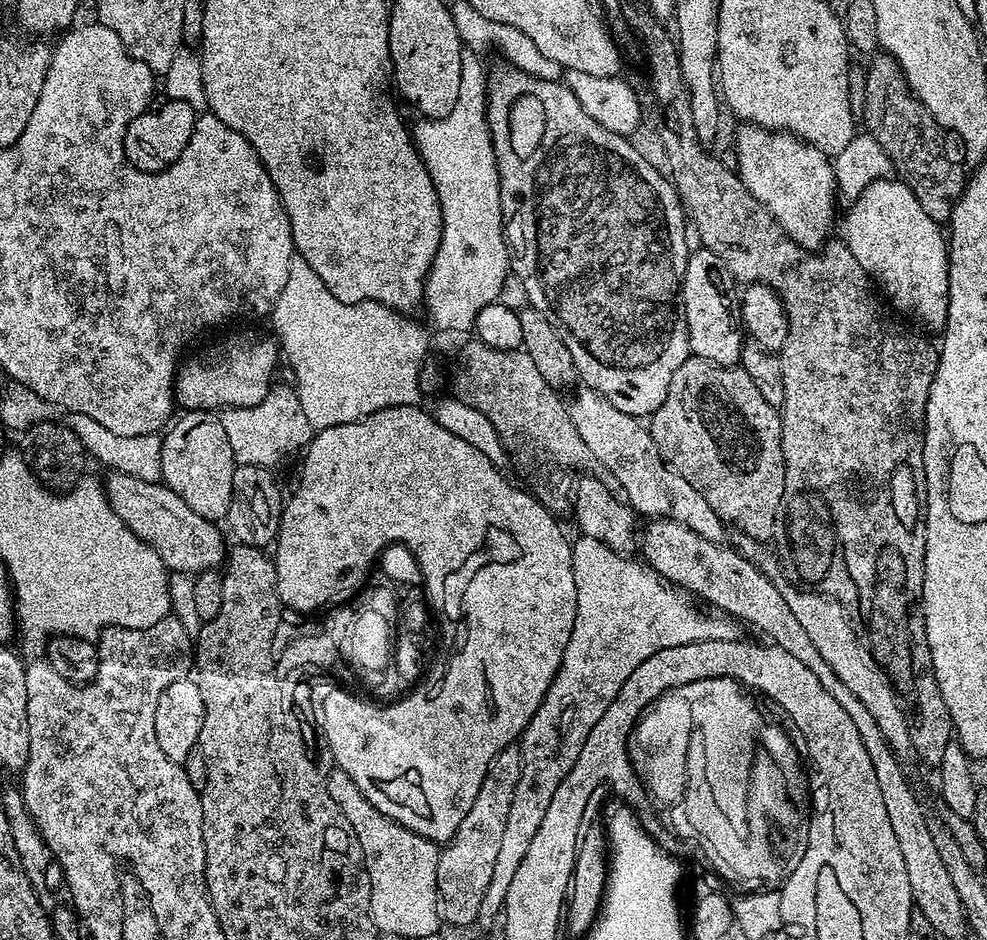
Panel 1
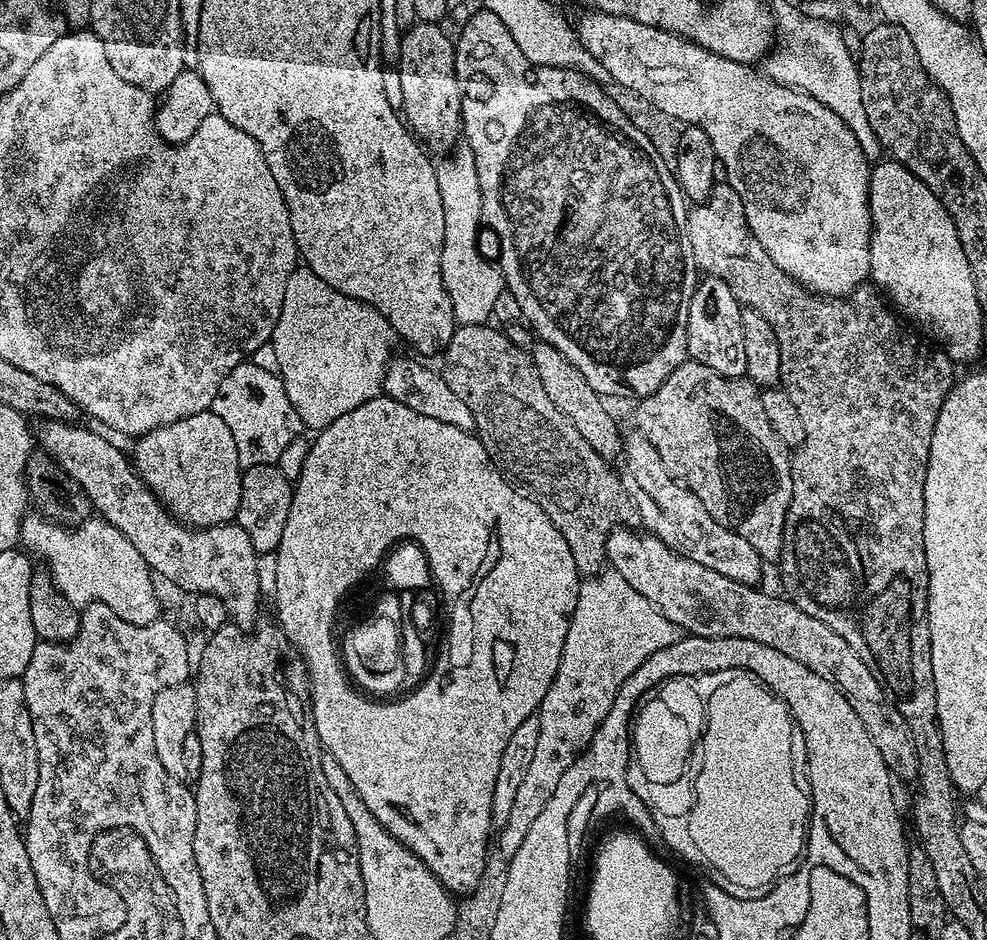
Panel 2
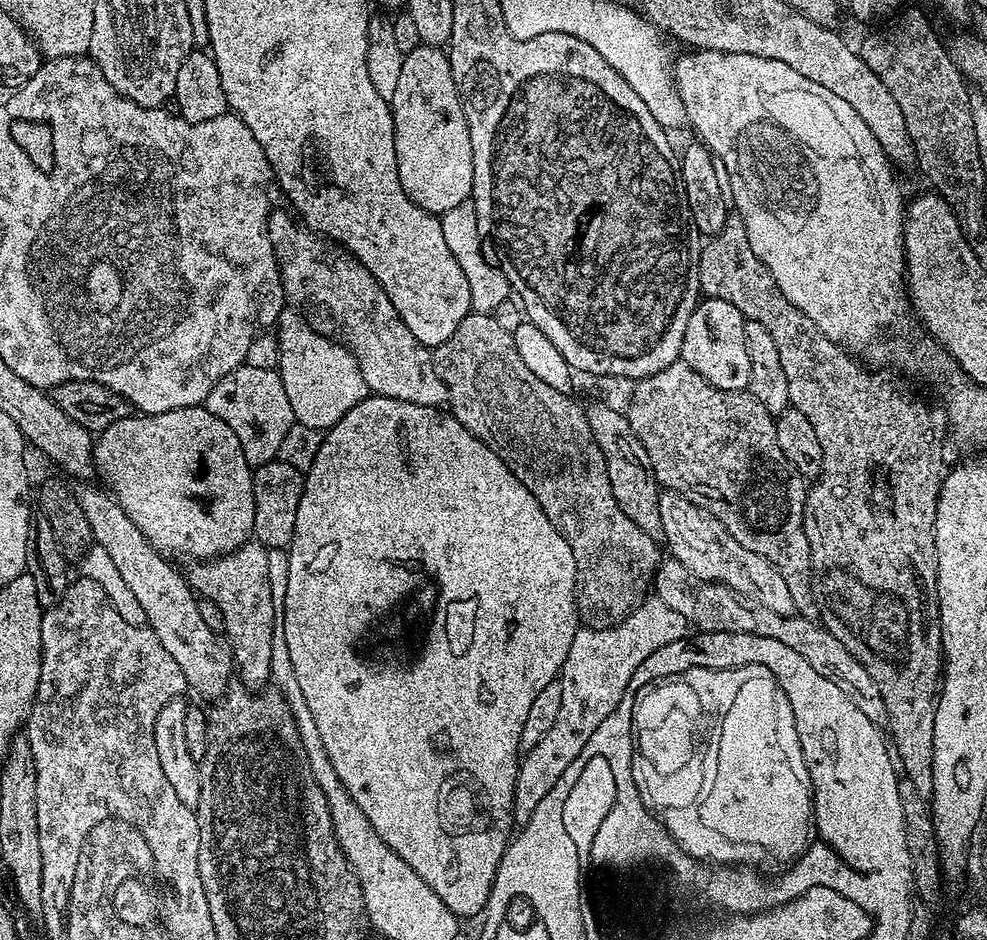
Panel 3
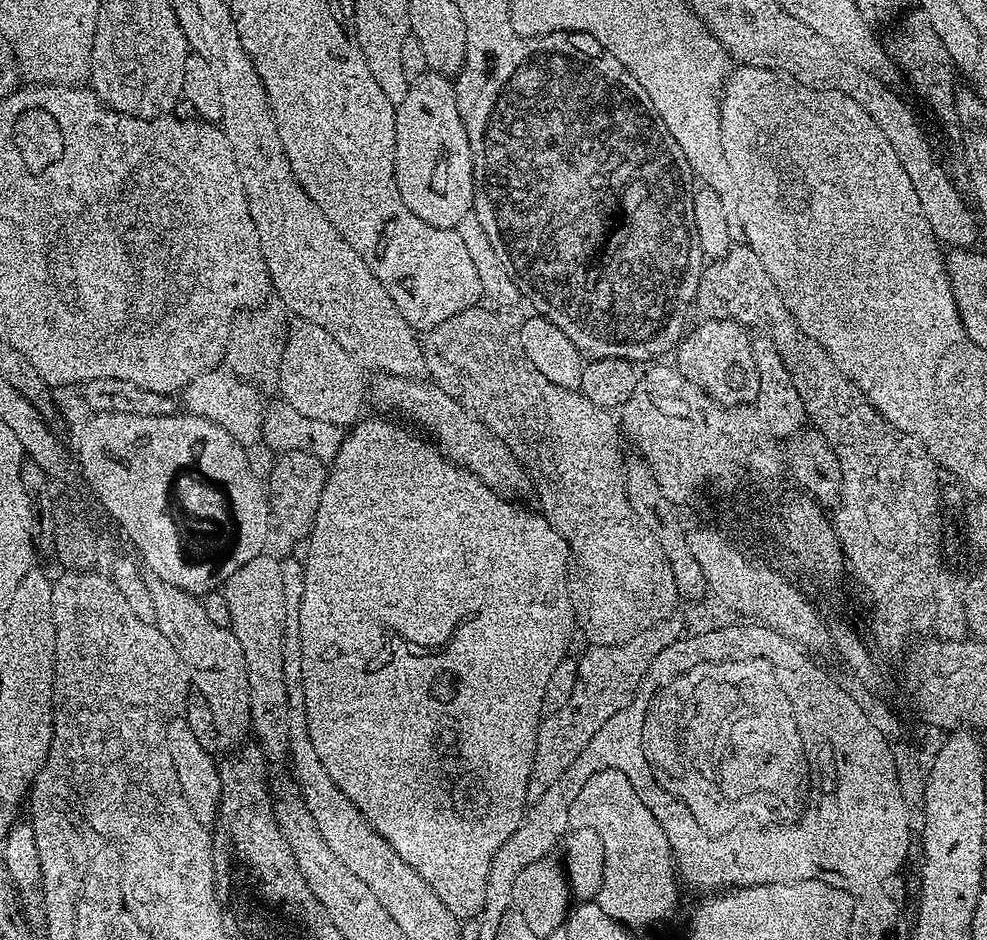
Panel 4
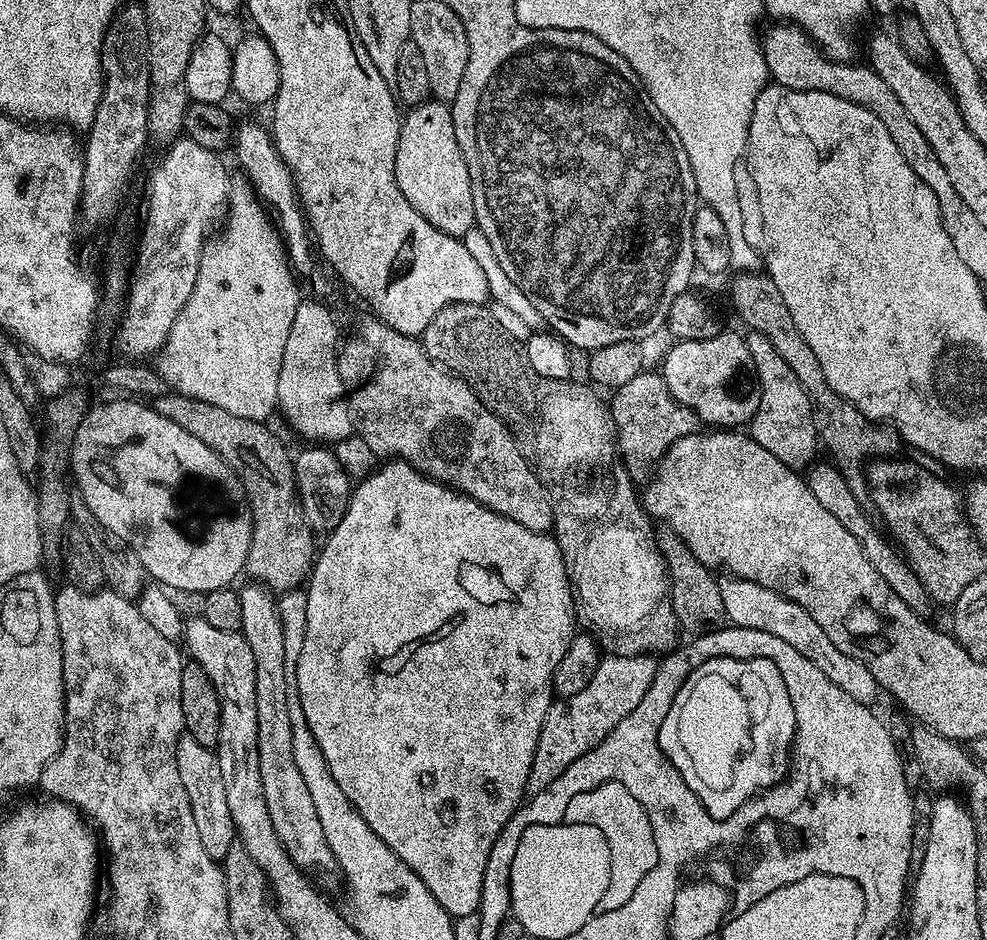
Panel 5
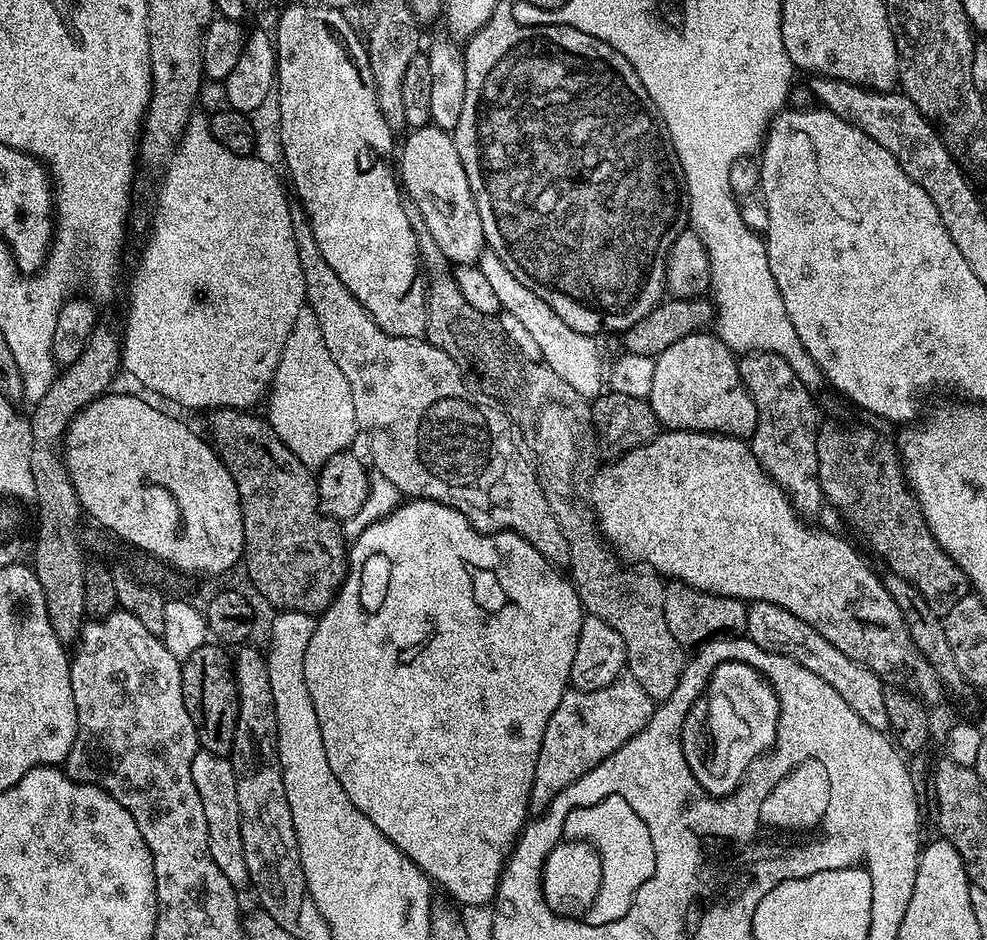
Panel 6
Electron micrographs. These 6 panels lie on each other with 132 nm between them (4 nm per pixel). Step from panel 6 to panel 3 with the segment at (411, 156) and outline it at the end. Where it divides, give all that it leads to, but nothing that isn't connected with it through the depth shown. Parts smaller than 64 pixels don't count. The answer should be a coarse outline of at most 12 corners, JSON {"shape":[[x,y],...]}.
{"shape":[[443,47],[390,97],[402,190],[443,214],[472,195],[470,130]]}

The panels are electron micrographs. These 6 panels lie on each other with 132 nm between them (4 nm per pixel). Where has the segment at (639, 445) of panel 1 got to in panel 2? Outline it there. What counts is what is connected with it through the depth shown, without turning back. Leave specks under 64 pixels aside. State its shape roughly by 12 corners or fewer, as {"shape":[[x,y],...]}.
{"shape":[[639,430],[618,475],[640,524],[734,582],[761,583],[762,557],[710,518]]}

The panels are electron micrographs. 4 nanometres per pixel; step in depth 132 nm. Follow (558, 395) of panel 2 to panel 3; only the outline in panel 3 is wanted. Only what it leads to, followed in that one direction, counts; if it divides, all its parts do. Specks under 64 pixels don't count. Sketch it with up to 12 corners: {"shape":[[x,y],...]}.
{"shape":[[587,409],[614,502],[663,541],[661,489],[621,409]]}

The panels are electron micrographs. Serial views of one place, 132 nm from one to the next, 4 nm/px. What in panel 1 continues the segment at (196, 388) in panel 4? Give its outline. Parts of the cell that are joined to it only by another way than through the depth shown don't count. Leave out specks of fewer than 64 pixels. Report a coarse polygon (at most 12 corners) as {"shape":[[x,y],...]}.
{"shape":[[295,389],[218,415],[240,465],[274,468],[314,435]]}

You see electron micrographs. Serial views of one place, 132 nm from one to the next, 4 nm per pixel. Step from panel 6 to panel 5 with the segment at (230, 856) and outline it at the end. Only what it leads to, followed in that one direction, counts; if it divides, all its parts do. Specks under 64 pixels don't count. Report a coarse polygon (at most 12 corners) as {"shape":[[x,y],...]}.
{"shape":[[180,737],[176,757],[198,839],[223,862],[237,843],[213,749]]}

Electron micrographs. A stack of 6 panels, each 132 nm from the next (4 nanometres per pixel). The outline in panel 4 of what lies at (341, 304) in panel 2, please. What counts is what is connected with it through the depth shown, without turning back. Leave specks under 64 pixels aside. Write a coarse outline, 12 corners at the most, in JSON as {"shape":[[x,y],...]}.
{"shape":[[314,322],[287,325],[278,389],[309,418],[361,419],[360,365]]}

